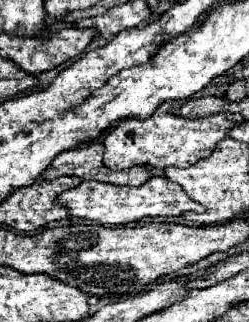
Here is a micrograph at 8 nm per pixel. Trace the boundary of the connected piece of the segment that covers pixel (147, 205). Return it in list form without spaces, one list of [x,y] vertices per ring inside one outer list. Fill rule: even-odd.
[[[153,176],[153,178],[149,178],[149,182],[145,182],[139,188],[115,186],[115,184],[87,180],[87,182],[81,182],[75,188],[65,190],[59,196],[57,202],[65,204],[71,210],[71,216],[87,218],[87,220],[91,220],[95,224],[101,224],[101,226],[127,224],[127,222],[141,220],[145,216],[181,216],[187,210],[205,212],[205,208],[201,204],[197,204],[195,200],[191,200],[179,184],[173,184],[165,176]]]

